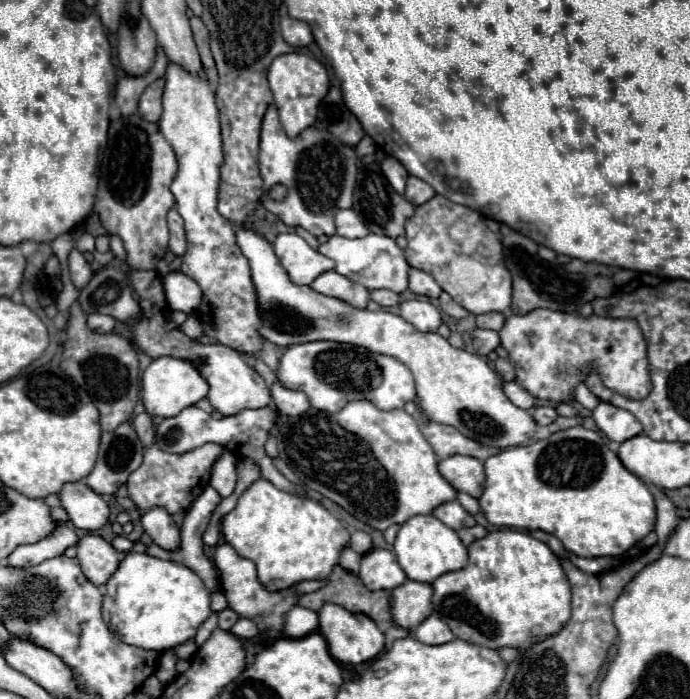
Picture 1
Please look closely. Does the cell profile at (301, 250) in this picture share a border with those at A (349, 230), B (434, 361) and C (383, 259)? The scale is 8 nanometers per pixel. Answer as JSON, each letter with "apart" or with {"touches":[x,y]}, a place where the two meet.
{"A":"apart","B":{"touches":[285,269]},"C":{"touches":[328,257]}}

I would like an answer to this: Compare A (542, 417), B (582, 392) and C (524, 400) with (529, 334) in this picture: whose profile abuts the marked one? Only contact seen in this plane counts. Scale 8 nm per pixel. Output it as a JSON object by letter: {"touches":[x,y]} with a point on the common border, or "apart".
{"A":{"touches":[547,402]},"B":{"touches":[575,389]},"C":{"touches":[527,391]}}

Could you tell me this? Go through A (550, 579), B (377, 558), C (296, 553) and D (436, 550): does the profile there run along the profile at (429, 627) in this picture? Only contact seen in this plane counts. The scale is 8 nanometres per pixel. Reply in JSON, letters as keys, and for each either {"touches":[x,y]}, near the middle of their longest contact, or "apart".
{"A":{"touches":[445,624]},"B":"apart","C":"apart","D":"apart"}

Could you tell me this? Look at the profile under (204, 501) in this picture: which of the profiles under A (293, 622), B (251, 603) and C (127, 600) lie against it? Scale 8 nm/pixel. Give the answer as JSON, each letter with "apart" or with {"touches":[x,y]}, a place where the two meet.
{"A":"apart","B":{"touches":[217,573]},"C":{"touches":[185,566]}}

